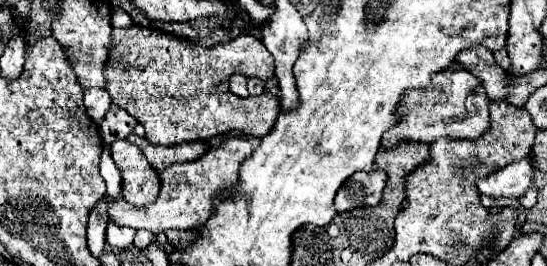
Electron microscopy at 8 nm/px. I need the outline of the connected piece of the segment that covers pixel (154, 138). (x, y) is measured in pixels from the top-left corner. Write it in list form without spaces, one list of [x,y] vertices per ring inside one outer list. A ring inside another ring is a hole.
[[[134,25],[113,28],[111,41],[109,60],[105,64],[107,92],[113,104],[127,110],[145,126],[151,144],[171,146],[189,140],[209,140],[231,130],[261,140],[273,130],[279,116],[279,102],[275,96],[239,98],[219,90],[219,84],[233,74],[259,78],[263,82],[273,78],[273,56],[253,34],[241,34],[231,42],[205,48],[159,28],[149,30]]]

